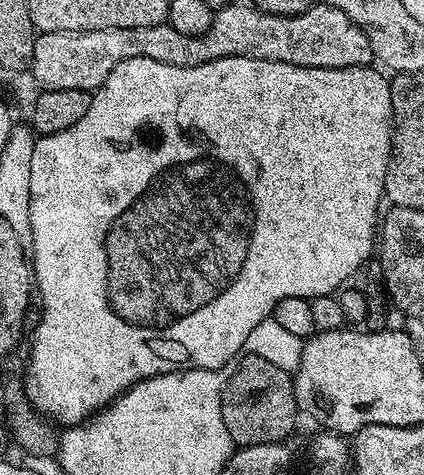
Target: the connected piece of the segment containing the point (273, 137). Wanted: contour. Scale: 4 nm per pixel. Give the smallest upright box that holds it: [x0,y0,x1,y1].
[23,56,393,428]

